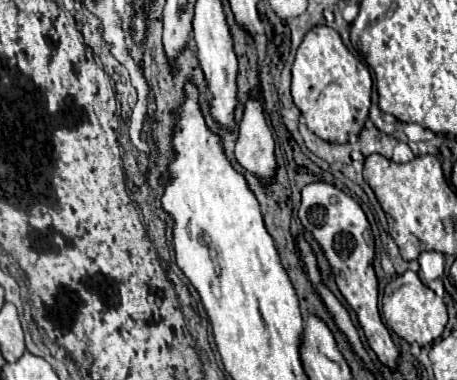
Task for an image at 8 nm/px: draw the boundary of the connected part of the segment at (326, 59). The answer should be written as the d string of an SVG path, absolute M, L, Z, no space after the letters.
M315 26L303 38L295 64L291 96L305 116L307 128L321 140L331 144L355 142L369 118L371 106L371 74L341 42L341 36L329 26Z

